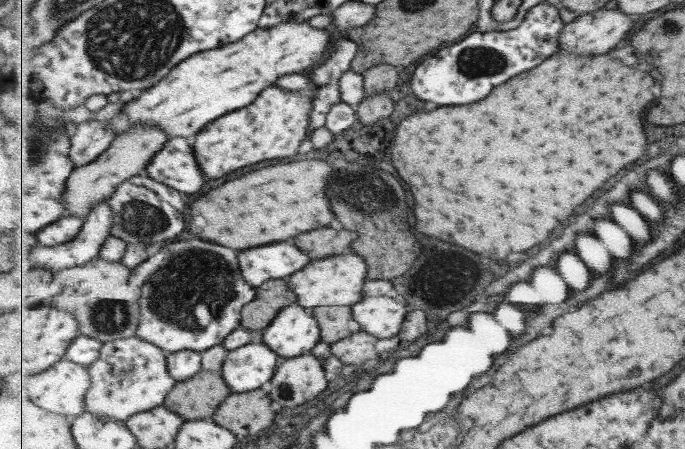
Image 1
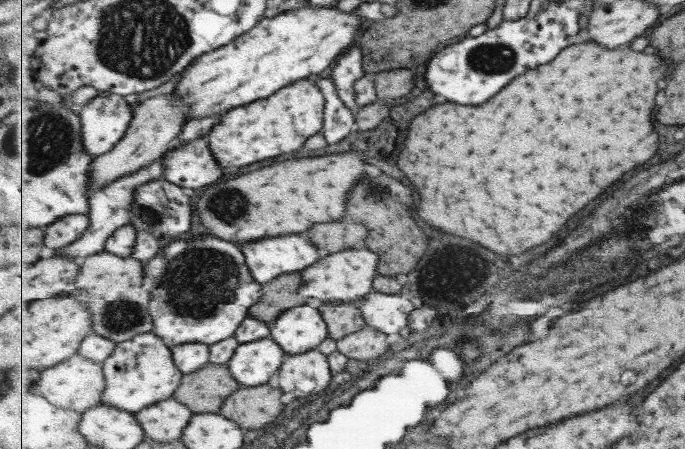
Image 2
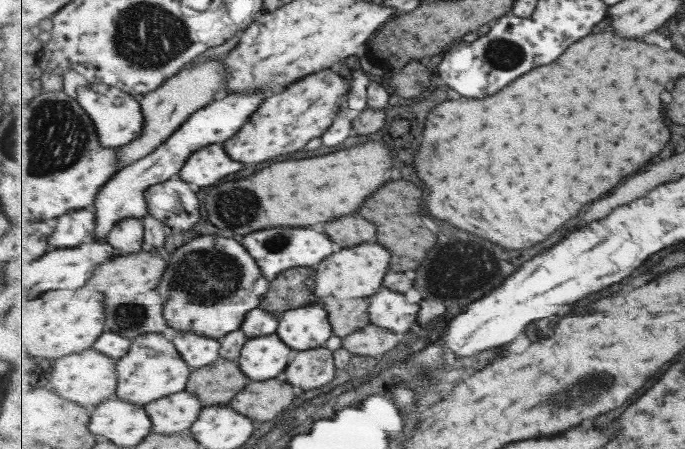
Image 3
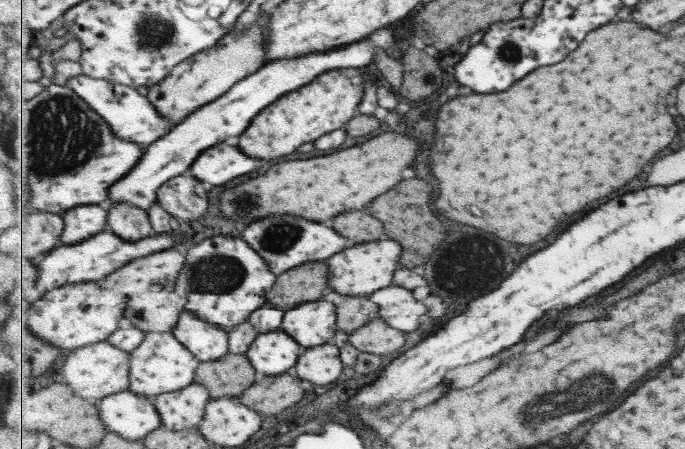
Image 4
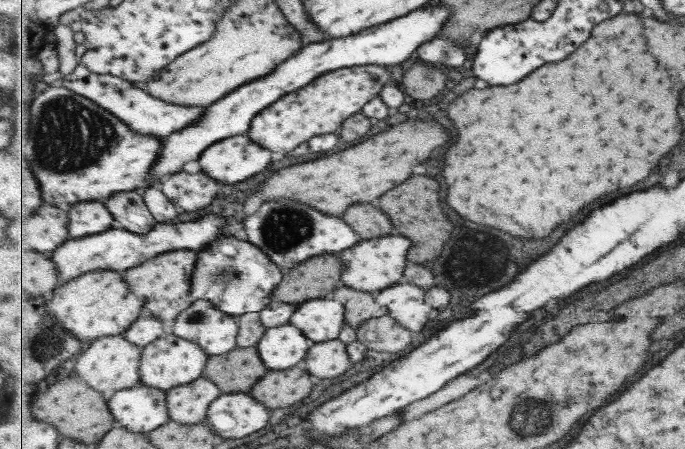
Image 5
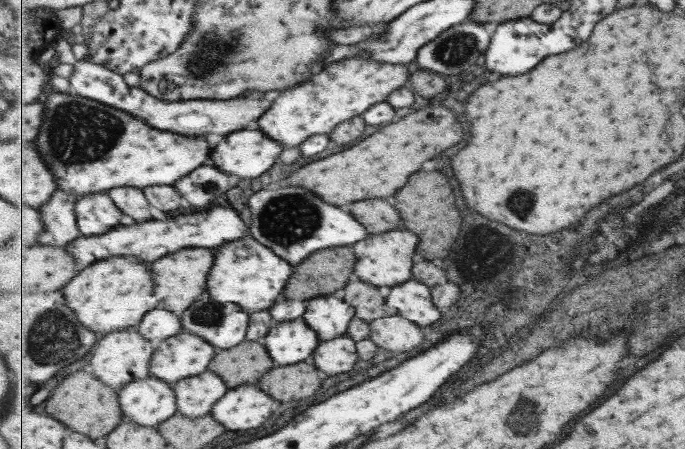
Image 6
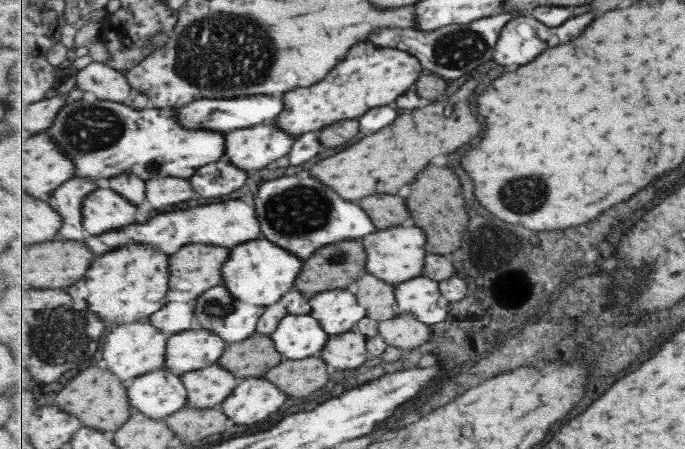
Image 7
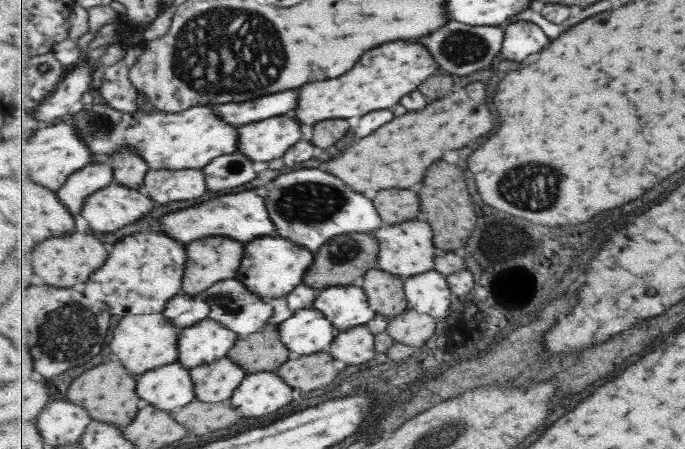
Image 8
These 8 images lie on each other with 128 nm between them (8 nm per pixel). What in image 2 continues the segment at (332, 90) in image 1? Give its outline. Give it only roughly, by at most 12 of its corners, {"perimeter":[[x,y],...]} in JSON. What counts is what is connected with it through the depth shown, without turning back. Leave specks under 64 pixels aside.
{"perimeter":[[352,46],[338,58],[332,73],[341,100],[360,109],[354,84],[365,76],[363,54]]}

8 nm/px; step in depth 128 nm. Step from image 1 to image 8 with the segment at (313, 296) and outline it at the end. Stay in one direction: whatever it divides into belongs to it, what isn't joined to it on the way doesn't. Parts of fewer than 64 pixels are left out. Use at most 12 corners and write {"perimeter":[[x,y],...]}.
{"perimeter":[[424,217],[371,233],[378,268],[403,279],[433,271],[438,250]]}

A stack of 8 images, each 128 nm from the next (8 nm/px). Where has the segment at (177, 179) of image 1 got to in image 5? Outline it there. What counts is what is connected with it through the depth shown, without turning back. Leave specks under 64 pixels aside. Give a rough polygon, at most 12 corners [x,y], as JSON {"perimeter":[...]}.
{"perimeter":[[249,134],[214,143],[198,158],[223,184],[263,172],[273,152]]}

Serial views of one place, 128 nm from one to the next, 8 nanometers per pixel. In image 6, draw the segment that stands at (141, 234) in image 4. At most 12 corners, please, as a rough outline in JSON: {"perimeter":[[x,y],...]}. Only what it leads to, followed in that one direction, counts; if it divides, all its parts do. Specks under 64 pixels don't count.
{"perimeter":[[119,186],[109,191],[135,223],[152,220],[143,188]]}

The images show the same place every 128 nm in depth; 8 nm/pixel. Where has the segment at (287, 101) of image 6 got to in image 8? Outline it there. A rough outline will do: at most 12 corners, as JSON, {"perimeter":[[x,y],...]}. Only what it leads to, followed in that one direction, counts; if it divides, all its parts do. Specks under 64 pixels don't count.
{"perimeter":[[421,42],[376,46],[363,62],[301,88],[315,125],[399,104],[442,72]]}

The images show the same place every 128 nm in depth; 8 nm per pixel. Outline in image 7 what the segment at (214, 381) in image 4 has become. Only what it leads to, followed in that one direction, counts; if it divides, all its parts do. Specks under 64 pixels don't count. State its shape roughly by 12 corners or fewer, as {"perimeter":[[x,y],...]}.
{"perimeter":[[270,334],[230,344],[218,364],[243,380],[284,360]]}

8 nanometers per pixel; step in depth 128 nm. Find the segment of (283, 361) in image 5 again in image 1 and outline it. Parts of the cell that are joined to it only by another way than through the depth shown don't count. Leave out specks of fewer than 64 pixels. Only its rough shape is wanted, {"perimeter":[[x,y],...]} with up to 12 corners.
{"perimeter":[[261,341],[230,351],[222,377],[235,393],[273,380],[282,357]]}

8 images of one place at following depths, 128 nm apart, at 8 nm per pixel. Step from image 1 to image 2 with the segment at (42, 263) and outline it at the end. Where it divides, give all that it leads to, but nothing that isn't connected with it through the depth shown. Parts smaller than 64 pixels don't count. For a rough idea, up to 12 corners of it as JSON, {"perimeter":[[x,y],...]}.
{"perimeter":[[163,156],[90,196],[90,228],[47,254],[84,260],[133,218],[134,190],[165,178]]}

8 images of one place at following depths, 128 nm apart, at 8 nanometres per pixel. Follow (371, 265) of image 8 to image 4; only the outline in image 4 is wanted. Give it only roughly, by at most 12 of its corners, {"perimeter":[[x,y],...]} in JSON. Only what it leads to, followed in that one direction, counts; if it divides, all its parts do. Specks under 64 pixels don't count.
{"perimeter":[[326,261],[278,275],[267,305],[288,311],[319,301],[329,287]]}

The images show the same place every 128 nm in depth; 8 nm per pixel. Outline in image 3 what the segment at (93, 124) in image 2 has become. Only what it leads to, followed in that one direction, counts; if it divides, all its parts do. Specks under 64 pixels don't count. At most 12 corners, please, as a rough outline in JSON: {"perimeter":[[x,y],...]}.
{"perimeter":[[108,84],[79,87],[103,146],[142,136],[142,103]]}

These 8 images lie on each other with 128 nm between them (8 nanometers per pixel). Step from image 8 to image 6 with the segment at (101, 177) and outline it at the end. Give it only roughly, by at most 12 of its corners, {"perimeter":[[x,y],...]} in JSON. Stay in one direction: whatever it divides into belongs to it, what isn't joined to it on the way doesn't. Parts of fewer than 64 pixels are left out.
{"perimeter":[[57,190],[40,210],[39,244],[65,247],[83,236],[79,196]]}

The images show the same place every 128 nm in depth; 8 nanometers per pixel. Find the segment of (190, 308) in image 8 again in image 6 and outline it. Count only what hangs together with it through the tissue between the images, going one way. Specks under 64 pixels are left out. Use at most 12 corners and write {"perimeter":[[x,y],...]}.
{"perimeter":[[150,310],[137,326],[156,343],[181,333],[180,314]]}

